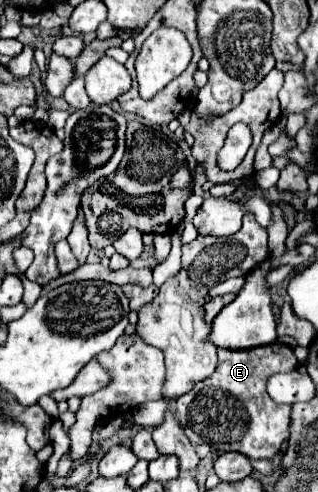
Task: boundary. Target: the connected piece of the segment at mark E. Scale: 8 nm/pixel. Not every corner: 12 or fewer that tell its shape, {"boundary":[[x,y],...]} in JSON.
{"boundary":[[273,343],[219,349],[215,373],[177,399],[191,443],[271,459],[291,407],[265,383],[297,369]]}

